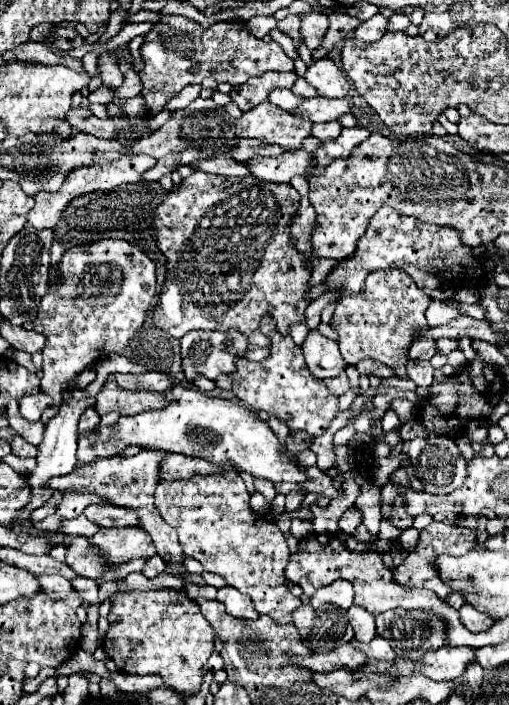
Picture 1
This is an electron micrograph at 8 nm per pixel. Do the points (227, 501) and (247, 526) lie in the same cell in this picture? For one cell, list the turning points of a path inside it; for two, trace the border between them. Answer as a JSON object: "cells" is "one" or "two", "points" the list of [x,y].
{"cells":"one","points":[[240,526]]}

